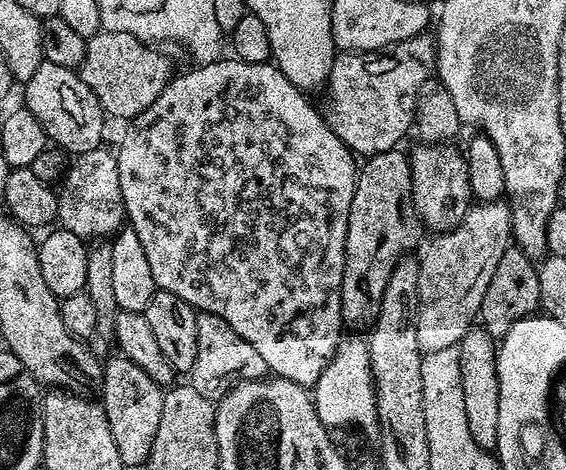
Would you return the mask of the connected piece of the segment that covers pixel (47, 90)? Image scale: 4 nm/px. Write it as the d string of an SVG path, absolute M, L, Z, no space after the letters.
M46 61L38 65L34 77L23 84L22 91L23 106L34 113L34 117L38 117L42 129L53 144L57 143L58 146L72 151L73 156L101 146L103 139L100 138L104 135L106 116L98 97L94 97L90 85L86 85L86 81L82 81L76 71Z

